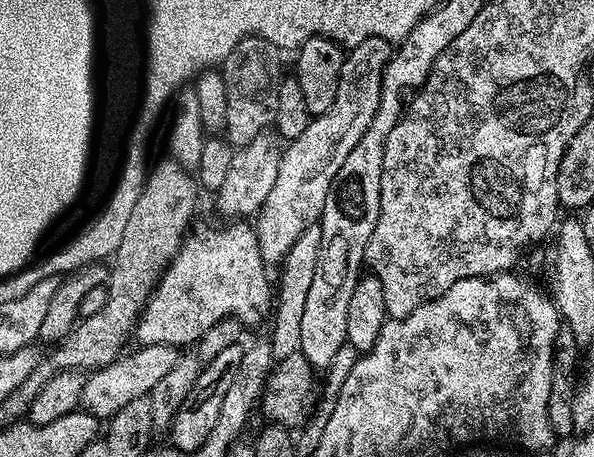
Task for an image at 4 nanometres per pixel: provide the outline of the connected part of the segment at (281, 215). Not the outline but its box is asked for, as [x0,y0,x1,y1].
[254,37,393,262]

